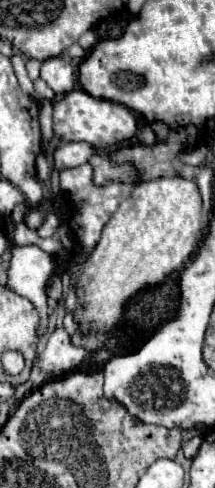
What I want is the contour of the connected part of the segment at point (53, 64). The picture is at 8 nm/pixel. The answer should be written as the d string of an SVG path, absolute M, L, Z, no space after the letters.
M52 57L42 63L40 77L56 91L56 95L66 95L75 87L76 73L68 59Z

